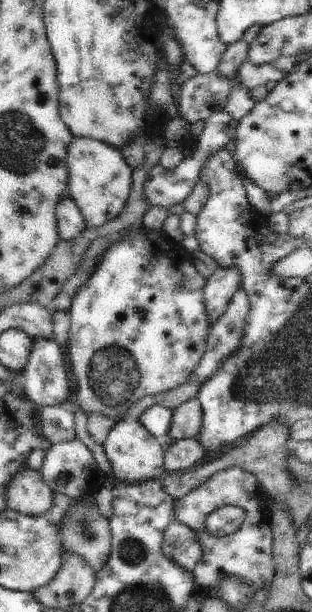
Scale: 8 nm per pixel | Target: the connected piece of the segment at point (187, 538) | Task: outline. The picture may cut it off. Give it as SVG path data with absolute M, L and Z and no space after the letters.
M172 521L164 530L162 552L168 560L192 572L200 562L202 546L190 526Z

